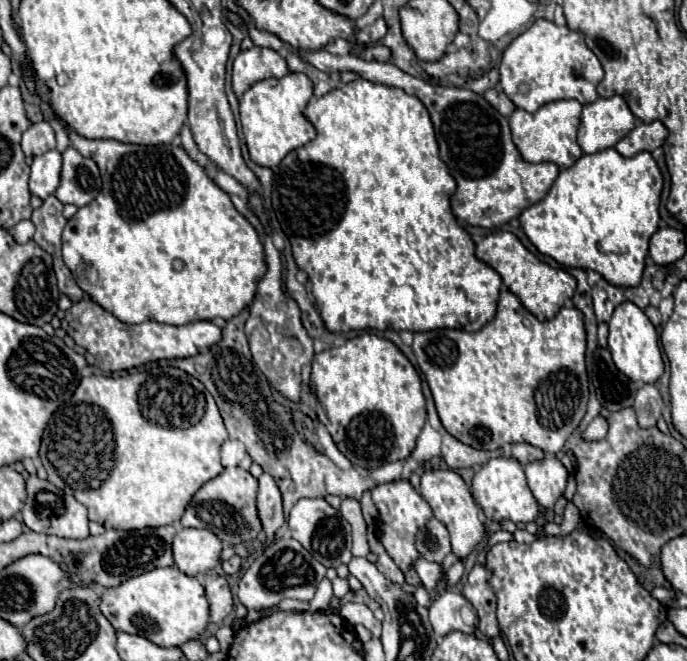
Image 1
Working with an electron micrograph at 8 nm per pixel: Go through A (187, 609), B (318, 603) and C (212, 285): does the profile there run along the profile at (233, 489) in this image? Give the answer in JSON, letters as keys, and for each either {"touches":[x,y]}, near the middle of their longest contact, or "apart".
{"A":"apart","B":"apart","C":"apart"}

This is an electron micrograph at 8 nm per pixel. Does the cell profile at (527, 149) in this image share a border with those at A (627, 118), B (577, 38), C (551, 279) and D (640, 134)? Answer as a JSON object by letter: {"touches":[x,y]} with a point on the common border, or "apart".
{"A":{"touches":[577,130]},"B":{"touches":[548,102]},"C":"apart","D":"apart"}

